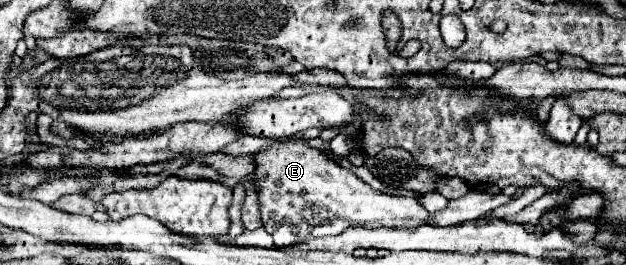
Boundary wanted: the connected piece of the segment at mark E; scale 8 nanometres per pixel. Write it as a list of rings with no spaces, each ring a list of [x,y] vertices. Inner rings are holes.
[[[281,145],[281,149],[265,149],[265,153],[255,153],[257,163],[257,179],[259,179],[259,201],[261,201],[261,219],[265,229],[273,235],[277,247],[285,247],[291,243],[309,241],[311,237],[339,235],[347,227],[363,227],[363,229],[407,229],[415,231],[421,225],[427,225],[431,213],[415,199],[415,197],[399,197],[375,191],[365,181],[355,177],[351,171],[337,165],[333,159],[325,157],[319,149],[311,149],[307,145]]]

